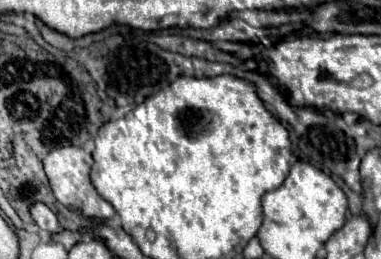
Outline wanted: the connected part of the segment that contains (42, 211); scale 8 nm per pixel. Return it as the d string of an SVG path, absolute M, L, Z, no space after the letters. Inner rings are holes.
M34 203L30 211L32 211L32 217L34 217L36 225L38 225L42 231L46 231L46 233L50 233L50 235L64 231L64 227L58 223L58 217L56 217L56 215L52 213L52 209L48 209L44 203Z

